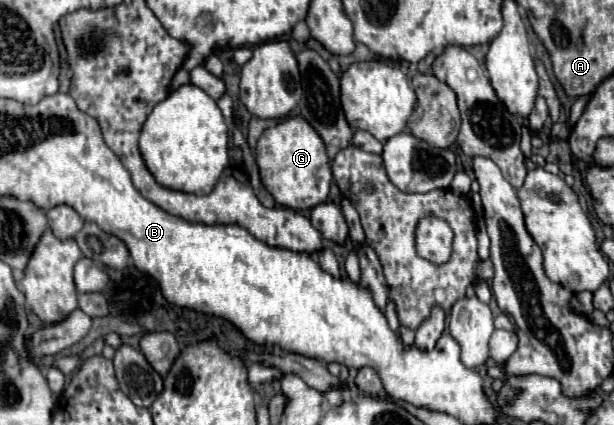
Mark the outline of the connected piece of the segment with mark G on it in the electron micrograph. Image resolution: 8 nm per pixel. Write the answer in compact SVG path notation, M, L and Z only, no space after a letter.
M302 116L282 118L276 126L266 128L256 144L256 162L262 182L274 196L276 204L294 210L306 210L326 202L332 184L330 158L320 134Z

